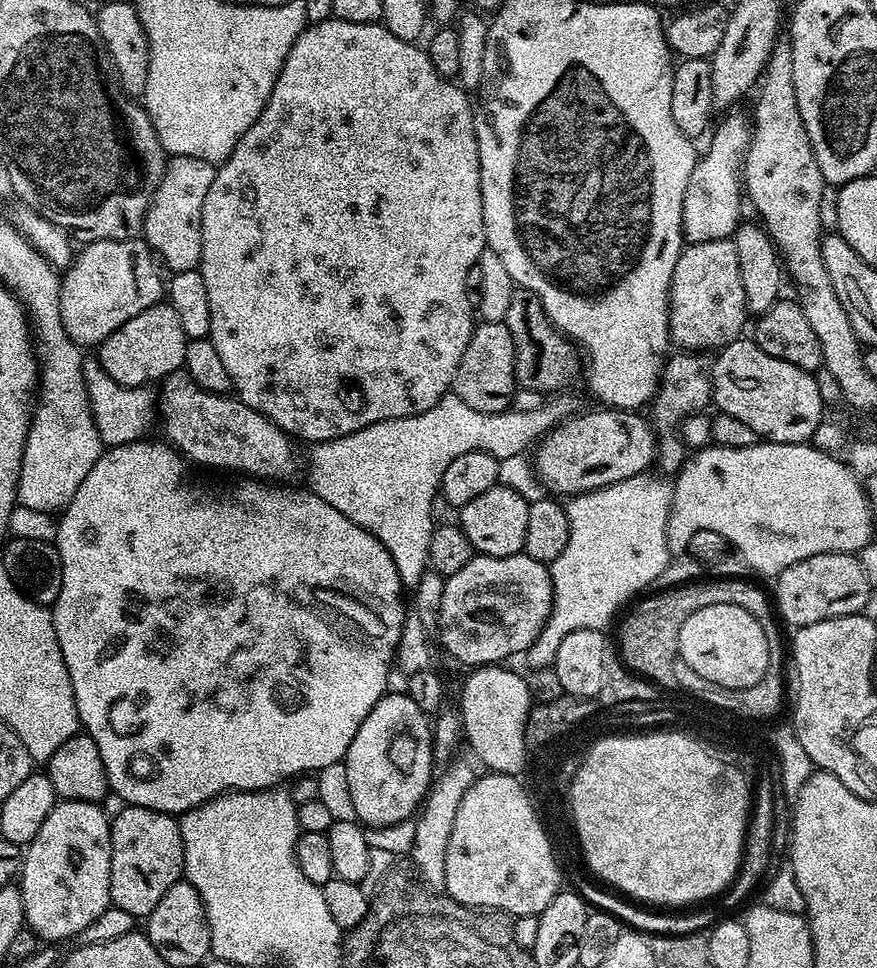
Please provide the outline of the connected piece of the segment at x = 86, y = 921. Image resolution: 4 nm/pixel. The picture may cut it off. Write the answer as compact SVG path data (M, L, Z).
M60 800L50 810L46 822L42 822L42 830L38 830L35 838L26 845L26 851L22 856L22 867L18 873L18 887L22 894L25 925L35 934L37 941L56 942L52 940L68 940L71 936L72 939L79 937L80 932L86 930L86 926L90 926L90 922L94 922L94 918L98 918L98 914L105 912L112 903L110 898L110 834L112 829L109 817L107 815L104 817L104 812L100 807L99 803L91 804L81 800Z

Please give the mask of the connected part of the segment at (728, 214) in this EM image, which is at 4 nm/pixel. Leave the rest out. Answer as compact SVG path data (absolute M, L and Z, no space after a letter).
M728 116L720 125L715 125L711 133L712 141L708 149L703 149L697 159L694 170L690 174L690 182L686 182L686 198L684 199L684 238L688 244L726 240L735 237L742 219L738 212L738 198L742 191L741 172L744 156L748 153L748 143L752 140L749 117Z

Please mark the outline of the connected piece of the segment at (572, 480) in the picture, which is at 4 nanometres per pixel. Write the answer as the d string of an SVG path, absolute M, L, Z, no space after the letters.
M607 406L601 412L584 412L560 421L551 432L545 432L535 449L534 471L541 484L552 494L565 492L565 497L577 496L580 492L593 492L599 488L610 486L614 482L622 482L631 476L647 473L653 467L656 458L656 433L649 421L640 417L636 410L621 410Z

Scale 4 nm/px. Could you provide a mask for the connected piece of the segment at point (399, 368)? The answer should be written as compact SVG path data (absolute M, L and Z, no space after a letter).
M333 18L317 24L308 24L294 42L294 46L290 46L290 54L286 54L286 62L274 82L274 90L270 90L270 98L262 114L254 122L254 126L250 126L250 130L242 134L242 138L224 159L223 164L217 167L214 183L210 185L210 190L206 190L206 202L202 202L202 254L198 269L206 281L206 294L210 297L210 330L207 339L211 340L214 350L218 350L218 354L222 357L222 363L226 365L226 371L230 373L235 395L241 402L258 410L266 418L270 418L270 422L274 422L297 441L333 440L342 438L346 434L354 434L374 422L422 414L430 410L430 406L437 404L444 396L449 395L452 379L458 370L458 362L462 362L466 342L470 342L470 334L474 327L474 300L466 286L466 274L469 273L472 266L478 263L480 255L486 250L476 118L473 101L468 101L468 96L469 93L461 88L459 83L453 82L449 77L438 74L438 70L434 70L434 62L430 62L427 51L419 43L394 38L394 34L390 34L390 30L385 28L383 23L363 24Z

